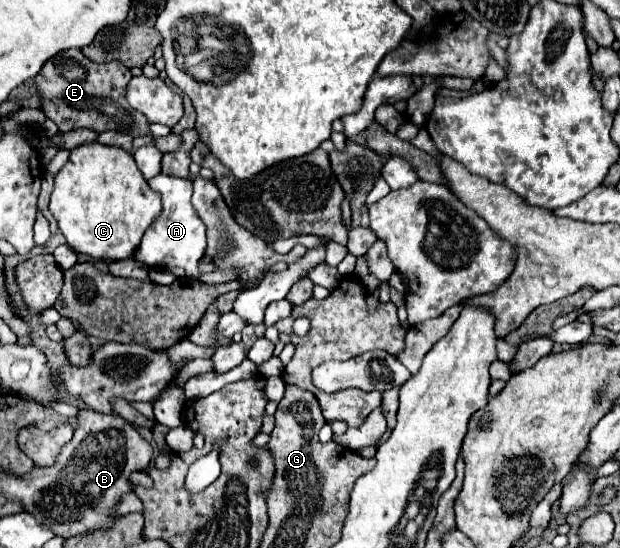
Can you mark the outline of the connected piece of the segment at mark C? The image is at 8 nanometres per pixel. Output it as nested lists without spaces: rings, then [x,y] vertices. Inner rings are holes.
[[[85,142],[71,150],[67,164],[57,172],[49,210],[75,252],[97,260],[123,260],[133,256],[133,246],[139,246],[145,230],[159,216],[161,196],[149,188],[129,152],[119,146]]]

